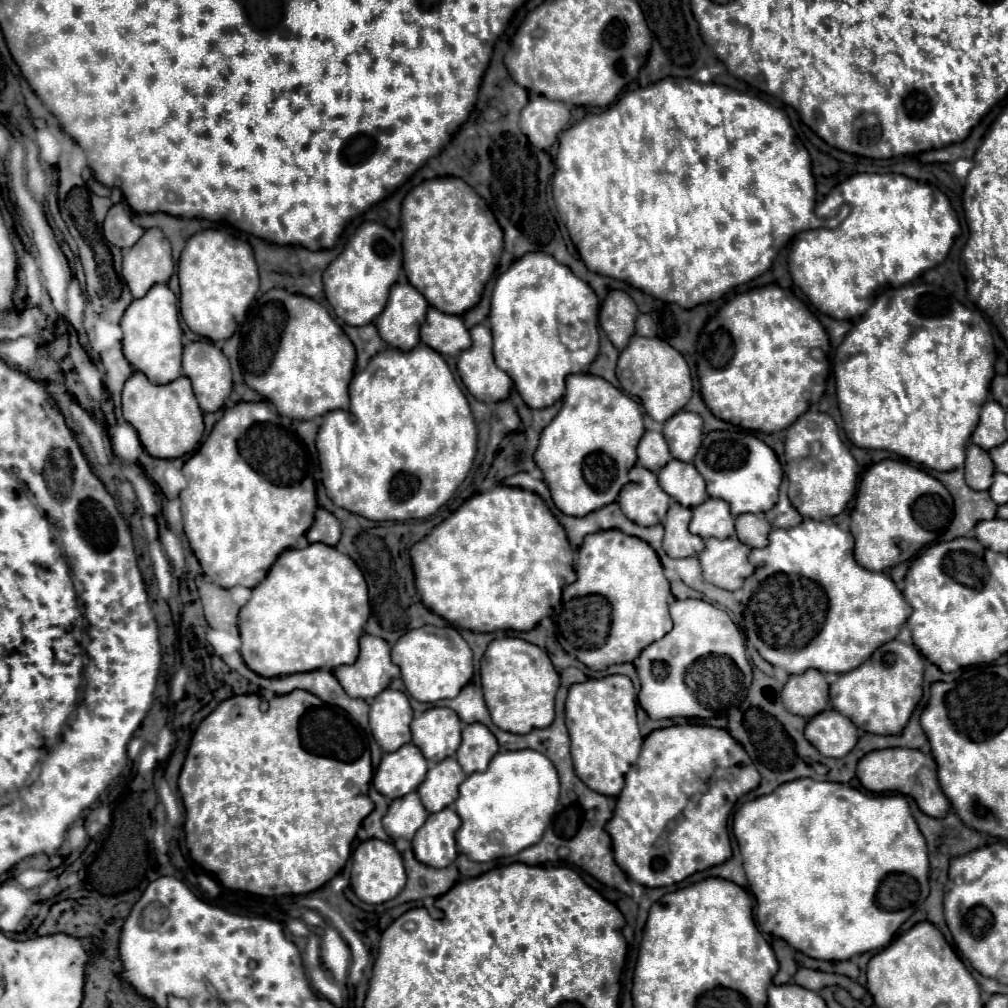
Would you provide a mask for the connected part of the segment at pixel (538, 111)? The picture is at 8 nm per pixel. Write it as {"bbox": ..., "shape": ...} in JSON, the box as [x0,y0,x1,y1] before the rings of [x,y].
{"bbox":[519,95,569,151],"shape":[[[533,95],[521,111],[519,127],[527,135],[529,143],[549,151],[557,141],[557,135],[569,123],[569,109],[561,101],[551,101],[543,95]]]}

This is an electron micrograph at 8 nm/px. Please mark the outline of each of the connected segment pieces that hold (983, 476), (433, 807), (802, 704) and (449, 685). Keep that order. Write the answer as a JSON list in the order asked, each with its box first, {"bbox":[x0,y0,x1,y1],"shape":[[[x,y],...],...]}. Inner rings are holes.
[{"bbox":[965,445,995,491],"shape":[[[967,445],[967,459],[965,459],[965,481],[971,489],[983,491],[991,487],[991,477],[995,473],[993,461],[989,453],[977,445]]]},{"bbox":[417,757,465,813],"shape":[[[453,757],[431,765],[425,781],[417,789],[425,809],[429,813],[437,813],[453,805],[457,799],[457,789],[465,781],[465,777],[465,771]]]},{"bbox":[781,669,829,717],"shape":[[[809,669],[803,675],[791,675],[781,692],[781,699],[793,715],[813,717],[829,705],[829,685],[825,675]]]},{"bbox":[391,625,473,703],"shape":[[[423,625],[407,631],[391,649],[391,659],[401,669],[401,679],[409,695],[417,701],[435,703],[439,699],[457,697],[457,693],[473,677],[473,653],[467,641],[453,627]]]}]

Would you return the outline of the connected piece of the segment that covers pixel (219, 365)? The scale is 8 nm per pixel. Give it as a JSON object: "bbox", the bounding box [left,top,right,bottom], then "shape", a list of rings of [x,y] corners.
{"bbox":[183,341,231,411],"shape":[[[193,341],[183,349],[183,373],[193,383],[193,393],[203,411],[217,411],[231,393],[231,367],[211,341]]]}

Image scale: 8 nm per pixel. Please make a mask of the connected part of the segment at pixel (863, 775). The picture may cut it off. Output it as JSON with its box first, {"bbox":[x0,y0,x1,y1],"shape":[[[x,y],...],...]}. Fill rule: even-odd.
{"bbox":[857,747,949,817],"shape":[[[893,747],[893,749],[871,751],[859,761],[857,777],[859,777],[861,785],[871,793],[895,791],[895,793],[913,797],[917,801],[919,809],[929,817],[945,817],[949,811],[949,799],[943,795],[939,781],[937,781],[935,759],[931,755],[925,755],[919,749]]]}

